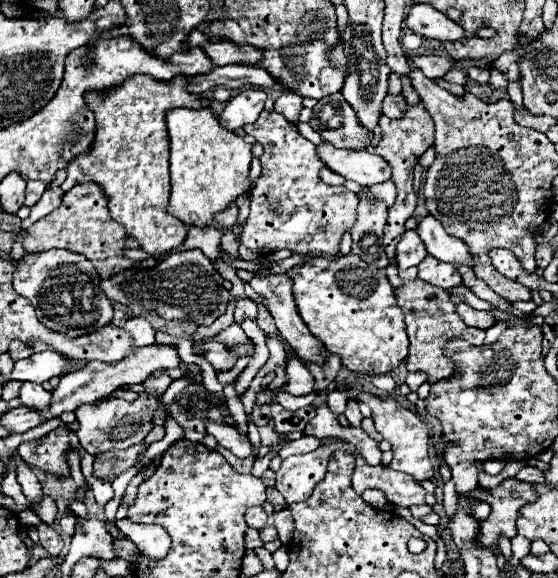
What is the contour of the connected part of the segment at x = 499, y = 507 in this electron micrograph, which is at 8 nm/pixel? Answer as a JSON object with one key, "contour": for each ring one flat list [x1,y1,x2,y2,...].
{"contour":[[507,478,497,488,489,488,489,490,475,488,467,496,483,500,491,506,489,518,479,522,479,544,483,544,483,548,497,554,501,536,505,538,517,536,515,522,519,518,519,508,523,504,535,502,537,492,527,482,521,482,517,478]]}

